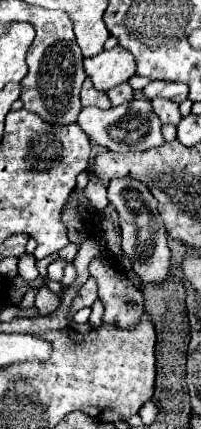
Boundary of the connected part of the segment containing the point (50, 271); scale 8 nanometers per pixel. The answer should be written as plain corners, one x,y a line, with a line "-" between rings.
59,259
59,261
53,261
53,263
47,267
47,275
49,275
49,279
51,279
51,281
57,281
57,283
61,283
61,277
63,277
63,267
65,267
65,263
67,263
67,261

